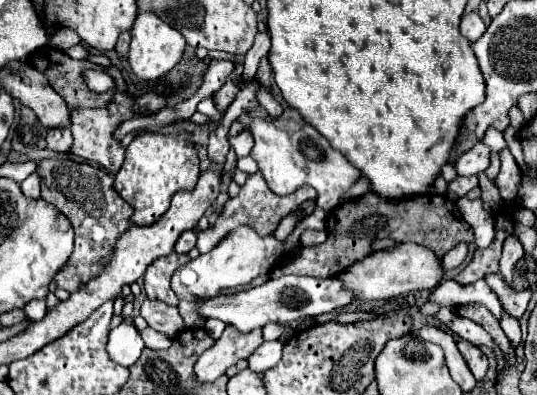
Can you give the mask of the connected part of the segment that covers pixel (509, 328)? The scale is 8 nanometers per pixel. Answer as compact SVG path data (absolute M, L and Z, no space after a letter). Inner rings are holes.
M504 312L504 314L502 314L502 324L500 324L500 326L502 326L504 334L508 336L512 348L518 348L518 344L520 344L520 324Z

